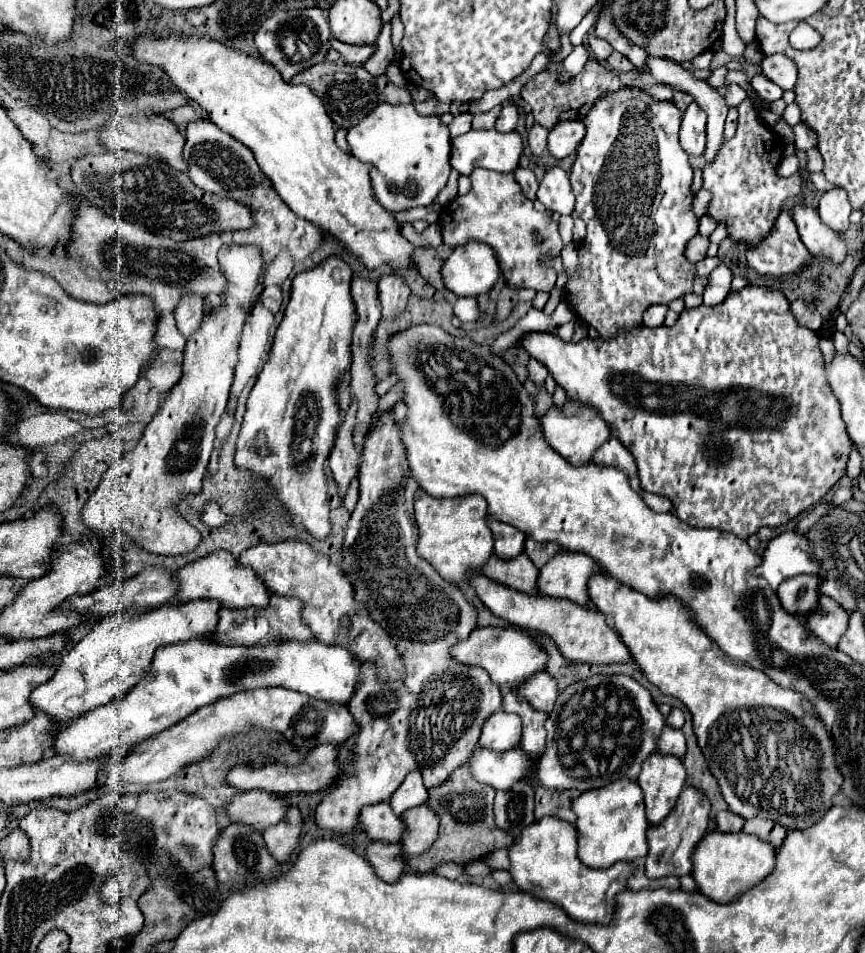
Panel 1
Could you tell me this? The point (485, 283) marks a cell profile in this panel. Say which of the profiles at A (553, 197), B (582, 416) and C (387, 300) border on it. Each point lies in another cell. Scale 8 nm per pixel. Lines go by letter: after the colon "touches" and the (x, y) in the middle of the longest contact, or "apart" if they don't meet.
A: apart
B: apart
C: apart

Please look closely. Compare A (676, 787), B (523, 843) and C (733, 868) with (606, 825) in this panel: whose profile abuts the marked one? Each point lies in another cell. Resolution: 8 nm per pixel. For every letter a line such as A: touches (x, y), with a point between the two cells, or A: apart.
A: touches (643, 801)
B: touches (591, 866)
C: apart

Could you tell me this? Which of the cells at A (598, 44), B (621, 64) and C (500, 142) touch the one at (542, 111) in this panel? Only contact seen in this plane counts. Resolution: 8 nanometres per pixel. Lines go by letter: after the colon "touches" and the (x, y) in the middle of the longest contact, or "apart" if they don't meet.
A: touches (598, 59)
B: touches (610, 68)
C: apart

